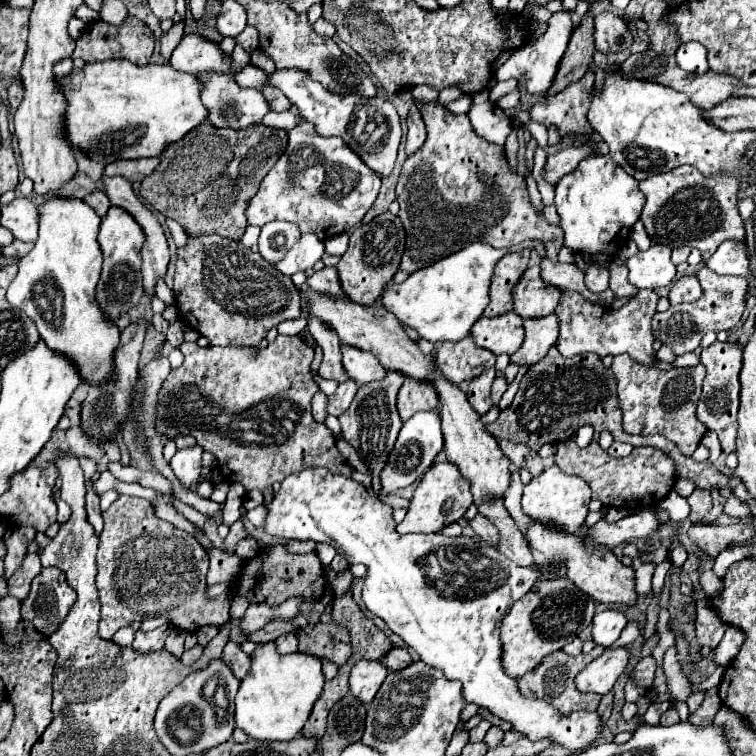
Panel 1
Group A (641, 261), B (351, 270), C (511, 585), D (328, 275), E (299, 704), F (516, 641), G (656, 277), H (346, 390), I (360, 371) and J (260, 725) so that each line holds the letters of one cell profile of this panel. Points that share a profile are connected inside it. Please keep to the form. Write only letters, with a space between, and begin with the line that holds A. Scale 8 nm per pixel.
A G
B
C
D
E J
F
H
I

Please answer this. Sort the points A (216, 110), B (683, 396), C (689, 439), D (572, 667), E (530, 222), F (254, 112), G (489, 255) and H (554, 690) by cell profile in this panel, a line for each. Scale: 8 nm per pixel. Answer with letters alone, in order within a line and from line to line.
A F
B C
D H
E
G

